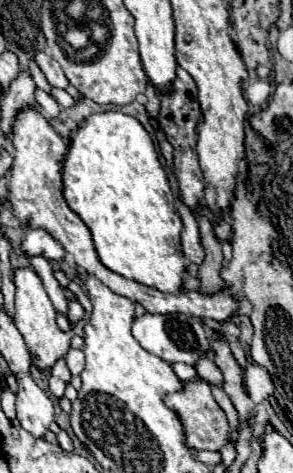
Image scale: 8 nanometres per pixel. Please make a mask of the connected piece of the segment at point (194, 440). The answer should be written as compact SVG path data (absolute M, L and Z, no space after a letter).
M185 382L181 392L175 394L167 394L165 404L177 412L177 416L183 422L185 428L185 438L187 438L187 446L195 448L195 450L221 450L227 442L229 442L229 432L231 426L227 422L225 412L219 408L219 404L215 402L215 398L211 396L211 390L205 382Z

